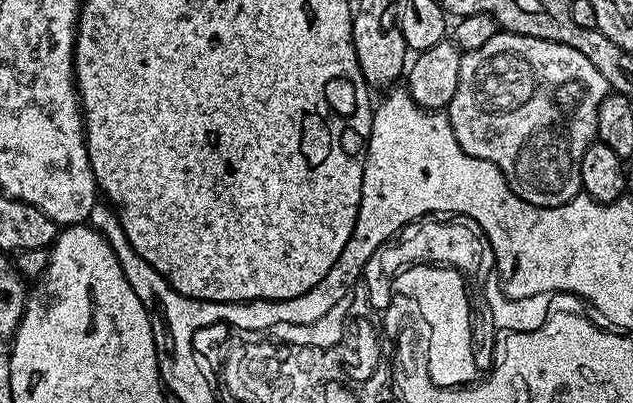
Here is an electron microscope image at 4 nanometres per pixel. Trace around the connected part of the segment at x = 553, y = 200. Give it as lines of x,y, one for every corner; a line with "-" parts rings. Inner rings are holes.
498,33
494,37
490,37
490,41
486,41
486,45
482,45
482,49
474,49
461,58
458,89
454,89
454,97
446,108
446,114
454,129
454,137
458,141
458,145
462,145
462,149
466,153
470,153
482,161
490,161
490,165
497,167
506,177
512,192
518,197
522,197
522,201
535,207
561,207
563,203
570,202
575,195
581,194
582,153
586,153
588,146
597,138
598,105
602,105
602,101
608,94
610,94
610,88
606,77
602,77
602,73
598,73
598,69
594,69
594,65
590,65
588,58
582,57
582,53
578,53
578,49
570,49
570,45
558,45
554,41
542,41
538,37

